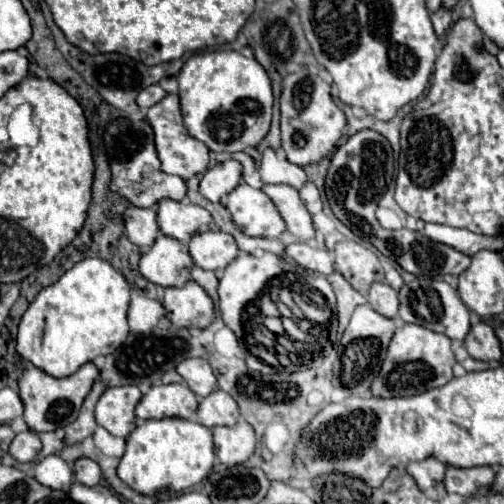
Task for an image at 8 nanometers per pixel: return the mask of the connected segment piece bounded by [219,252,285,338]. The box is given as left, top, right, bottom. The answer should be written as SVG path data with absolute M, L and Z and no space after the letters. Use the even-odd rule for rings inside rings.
M263 252L263 254L241 254L237 256L219 276L219 310L221 310L221 318L223 322L239 336L243 338L243 310L249 302L253 302L263 288L267 286L267 282L273 276L279 276L285 268L285 262L281 258L277 258L275 254Z

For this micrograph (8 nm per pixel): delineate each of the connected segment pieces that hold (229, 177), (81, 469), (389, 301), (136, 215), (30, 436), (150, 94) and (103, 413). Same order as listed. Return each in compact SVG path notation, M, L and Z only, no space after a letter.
M227 160L211 170L207 170L201 178L199 190L211 202L221 202L231 190L241 184L243 166L237 160Z
M87 458L77 460L73 464L73 470L75 470L75 480L85 486L97 486L101 482L101 468L93 460Z
M373 284L367 294L367 302L385 318L395 318L399 312L397 290L393 290L389 284Z
M131 206L125 210L125 234L137 246L153 246L159 236L157 210Z
M31 430L19 432L9 446L9 454L19 462L33 462L39 452L41 452L41 440Z
M153 84L153 86L147 86L139 96L137 96L137 104L141 110L147 110L149 106L157 104L161 98L165 98L167 92L159 86L159 84Z
M133 384L105 390L95 406L97 424L107 428L113 436L127 438L135 430L135 406L141 396L141 390Z

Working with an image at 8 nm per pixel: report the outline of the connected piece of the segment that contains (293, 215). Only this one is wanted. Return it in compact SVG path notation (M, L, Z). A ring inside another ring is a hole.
M263 186L261 188L281 212L287 232L293 234L299 242L313 242L315 240L315 226L311 214L307 212L305 204L299 198L299 192L291 186Z

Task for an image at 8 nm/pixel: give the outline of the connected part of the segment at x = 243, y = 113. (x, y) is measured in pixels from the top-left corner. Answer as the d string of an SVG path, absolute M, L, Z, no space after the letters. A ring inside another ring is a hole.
M219 50L209 54L191 56L177 76L179 100L183 122L189 134L201 140L213 152L241 152L249 146L257 146L269 132L271 112L273 112L273 90L271 80L263 66L255 58L245 58L235 50Z

